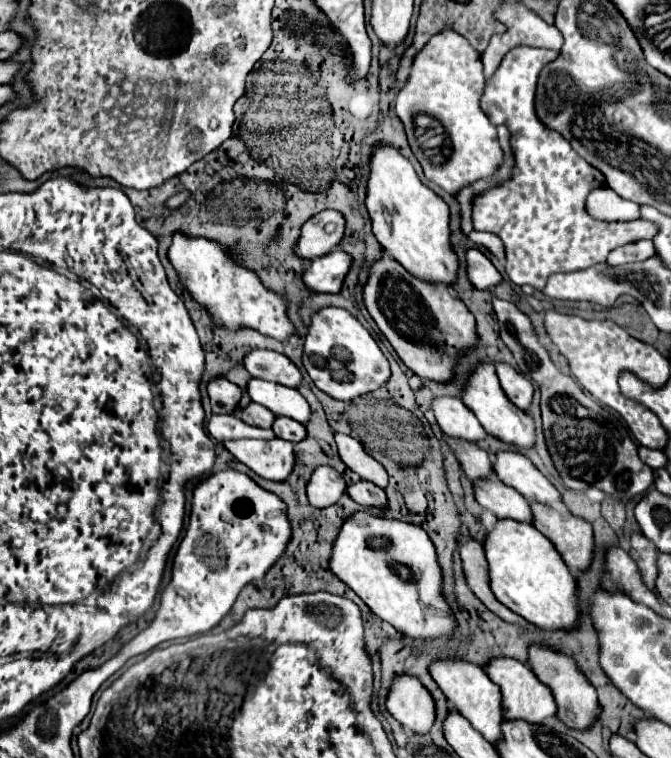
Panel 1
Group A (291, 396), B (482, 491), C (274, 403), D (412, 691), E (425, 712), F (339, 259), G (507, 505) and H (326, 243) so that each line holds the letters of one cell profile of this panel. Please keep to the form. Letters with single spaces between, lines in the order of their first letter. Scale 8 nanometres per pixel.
A C
B G
D E
F
H

